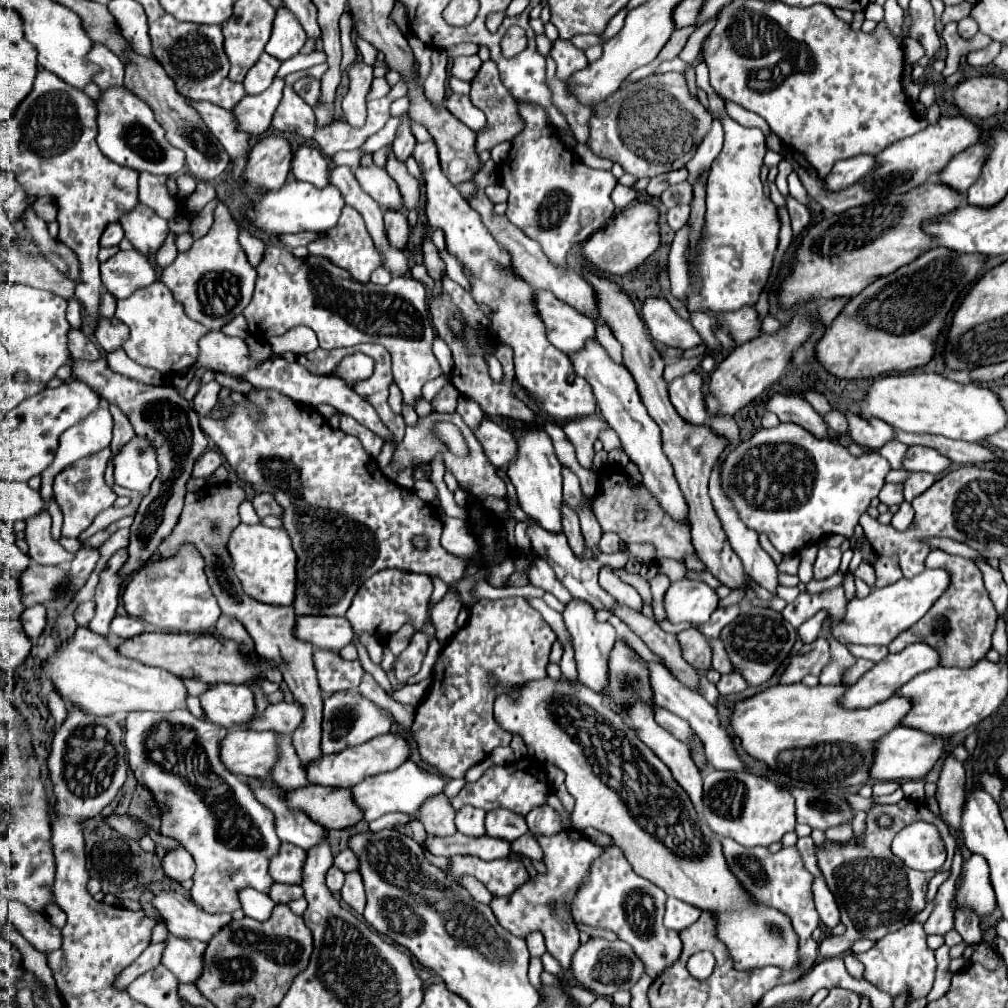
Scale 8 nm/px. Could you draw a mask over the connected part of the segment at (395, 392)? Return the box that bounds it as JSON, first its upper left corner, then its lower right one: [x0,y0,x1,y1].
[389,381,403,413]

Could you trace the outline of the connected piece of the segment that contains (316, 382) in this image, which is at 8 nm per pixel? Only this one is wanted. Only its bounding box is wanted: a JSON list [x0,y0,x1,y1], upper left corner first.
[245,357,395,443]

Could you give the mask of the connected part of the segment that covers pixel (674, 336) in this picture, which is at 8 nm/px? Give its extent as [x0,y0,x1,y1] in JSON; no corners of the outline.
[641,297,703,349]

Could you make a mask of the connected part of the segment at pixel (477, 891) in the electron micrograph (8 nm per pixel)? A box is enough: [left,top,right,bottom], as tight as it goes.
[459,875,493,905]

